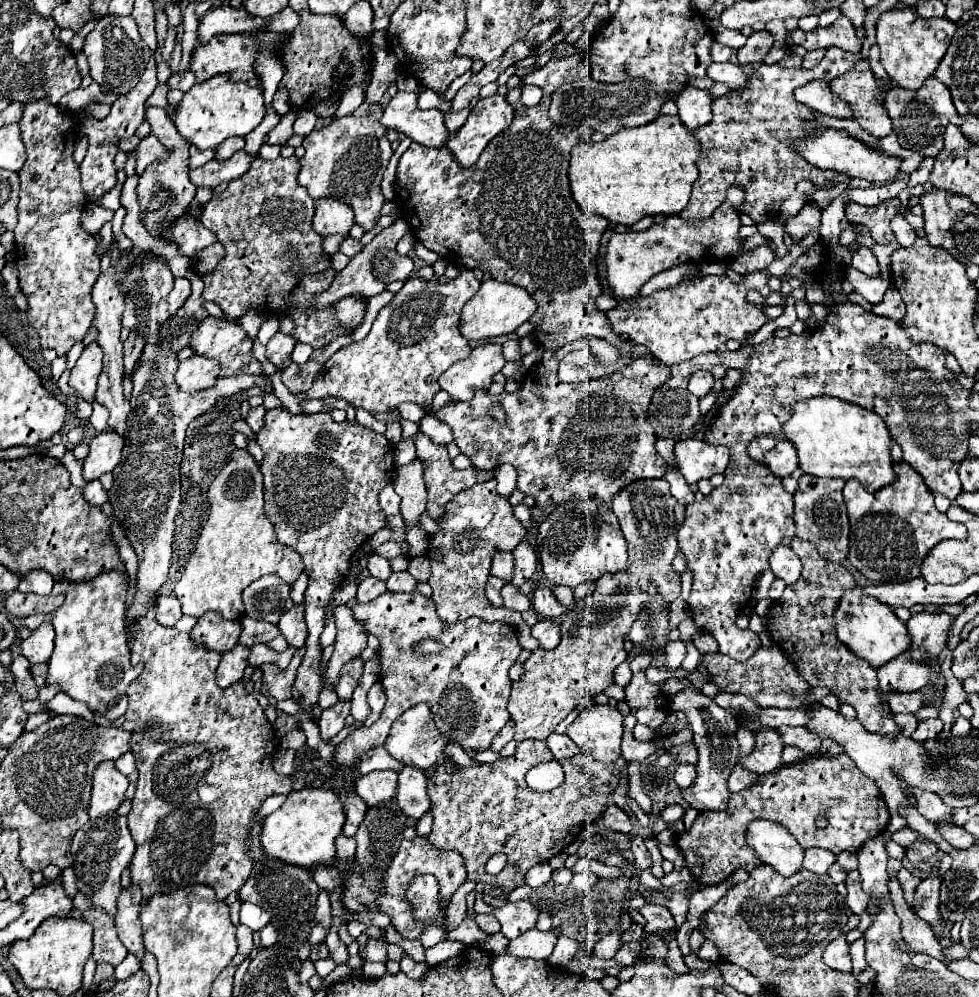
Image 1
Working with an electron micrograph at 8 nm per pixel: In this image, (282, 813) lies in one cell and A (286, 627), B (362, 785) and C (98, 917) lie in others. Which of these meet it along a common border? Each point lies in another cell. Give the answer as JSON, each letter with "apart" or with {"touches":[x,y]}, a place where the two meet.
{"A":"apart","B":"apart","C":"apart"}

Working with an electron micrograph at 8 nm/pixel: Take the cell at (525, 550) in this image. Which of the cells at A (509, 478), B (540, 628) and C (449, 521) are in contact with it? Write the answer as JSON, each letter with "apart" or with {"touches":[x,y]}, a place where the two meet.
{"A":"apart","B":"apart","C":{"touches":[517,544]}}

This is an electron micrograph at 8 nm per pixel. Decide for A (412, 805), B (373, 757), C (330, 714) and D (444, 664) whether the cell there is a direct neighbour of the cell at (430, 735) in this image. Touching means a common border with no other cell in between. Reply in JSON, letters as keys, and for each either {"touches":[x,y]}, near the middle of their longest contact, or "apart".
{"A":{"touches":[416,768]},"B":{"touches":[393,756]},"C":"apart","D":{"touches":[431,717]}}

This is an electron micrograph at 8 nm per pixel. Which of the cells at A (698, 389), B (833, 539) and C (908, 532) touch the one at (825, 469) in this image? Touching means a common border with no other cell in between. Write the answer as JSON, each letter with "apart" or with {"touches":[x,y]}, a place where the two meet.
{"A":"apart","B":{"touches":[825,476]},"C":{"touches":[879,488]}}

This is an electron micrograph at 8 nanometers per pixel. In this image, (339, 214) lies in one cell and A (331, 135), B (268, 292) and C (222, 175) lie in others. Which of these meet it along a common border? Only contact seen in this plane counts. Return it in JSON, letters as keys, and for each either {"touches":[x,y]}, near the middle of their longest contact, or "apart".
{"A":{"touches":[342,202]},"B":{"touches":[311,222]},"C":"apart"}

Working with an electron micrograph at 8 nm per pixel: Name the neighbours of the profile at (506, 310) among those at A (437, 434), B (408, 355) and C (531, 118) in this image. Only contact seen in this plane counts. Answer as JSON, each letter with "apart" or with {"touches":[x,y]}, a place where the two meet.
{"A":"apart","B":{"touches":[460,316]},"C":{"touches":[524,290]}}

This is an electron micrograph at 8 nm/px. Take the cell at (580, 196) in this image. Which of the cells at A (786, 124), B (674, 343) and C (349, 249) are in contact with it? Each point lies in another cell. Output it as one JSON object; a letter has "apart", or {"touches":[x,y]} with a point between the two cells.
{"A":{"touches":[697,169]},"B":"apart","C":"apart"}

